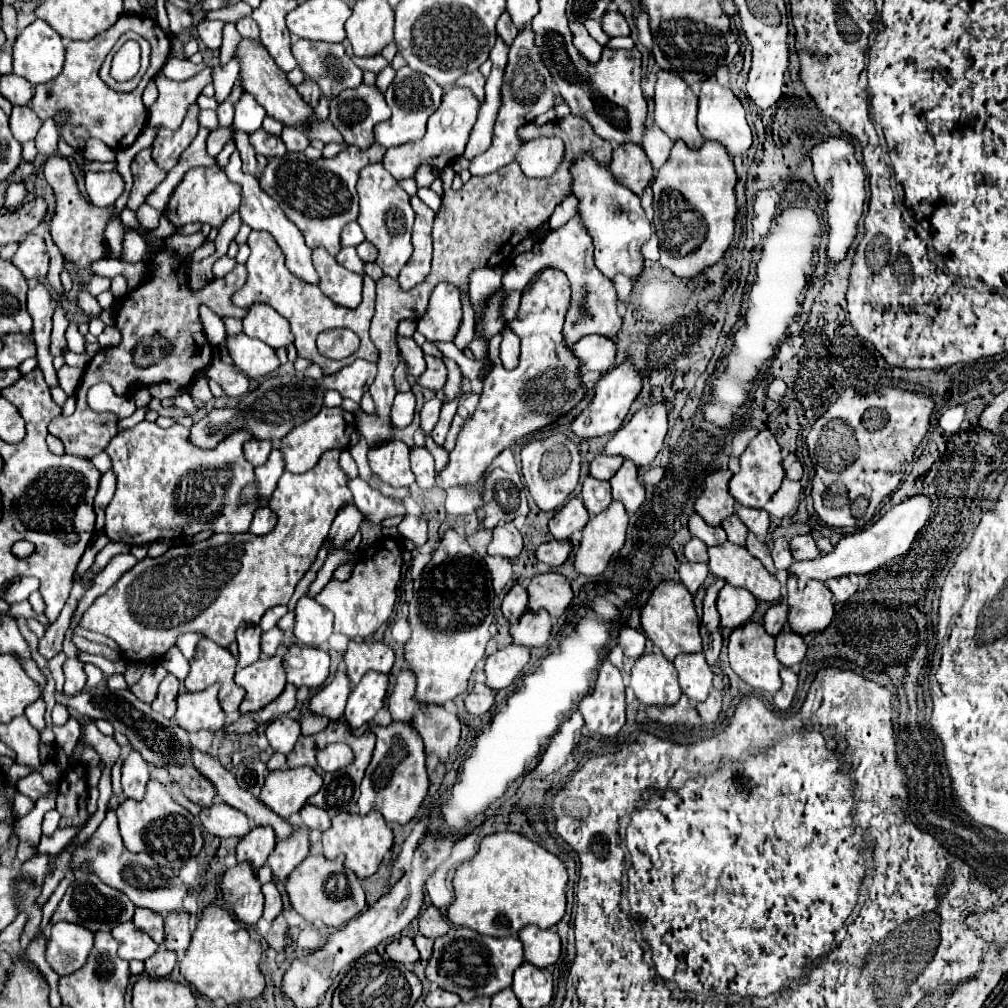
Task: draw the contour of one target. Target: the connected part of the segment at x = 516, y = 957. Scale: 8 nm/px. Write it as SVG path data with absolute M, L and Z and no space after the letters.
M451 928L451 932L435 940L425 976L439 988L455 992L463 1002L469 1002L475 996L493 996L511 986L513 972L523 962L523 944L517 938L491 938L479 936L469 928Z

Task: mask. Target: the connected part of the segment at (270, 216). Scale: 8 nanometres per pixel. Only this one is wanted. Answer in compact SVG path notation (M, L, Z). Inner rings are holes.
M237 150L231 154L229 164L225 166L223 172L227 174L227 178L231 182L241 184L243 202L241 202L241 208L239 208L239 216L241 216L243 224L247 224L253 230L265 230L265 232L269 232L275 238L275 242L279 244L279 248L283 250L283 254L285 254L285 266L289 268L289 272L293 276L297 276L299 280L307 282L307 284L319 284L319 276L317 276L317 272L315 272L315 268L311 264L311 248L307 248L301 230L283 214L283 210L279 208L279 204L275 204L275 200L261 190L259 180L253 174L245 174L241 170L241 158L239 158L239 152Z

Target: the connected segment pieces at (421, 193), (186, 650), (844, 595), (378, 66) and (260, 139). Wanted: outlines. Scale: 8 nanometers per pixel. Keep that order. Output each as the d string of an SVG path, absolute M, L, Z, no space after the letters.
M429 188L429 190L417 190L417 196L419 196L429 208L433 208L435 212L441 208L441 198L439 198L439 194L435 194L431 188Z
M181 634L181 636L177 636L175 646L181 650L181 654L183 654L187 660L191 660L191 658L193 658L195 644L197 644L199 640L201 640L199 634Z
M849 576L833 578L833 580L827 580L825 584L833 592L837 602L845 602L845 600L849 600L857 592L857 582L855 582L855 578L849 578Z
M353 56L353 62L361 68L361 70L371 70L373 74L379 74L389 62L383 56L371 56L371 60L359 60L357 56Z
M257 130L251 134L251 144L255 146L255 152L257 154L263 154L267 158L273 158L273 156L283 156L287 152L283 140L279 136L273 136L273 134L267 134L265 130Z

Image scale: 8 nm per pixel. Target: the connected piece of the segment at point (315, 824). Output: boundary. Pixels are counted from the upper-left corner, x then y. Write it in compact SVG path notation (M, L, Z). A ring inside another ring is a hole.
M305 804L299 814L301 814L301 820L303 820L303 824L307 828L315 828L315 830L321 830L323 832L331 824L329 814L323 808L317 808L317 806L311 806L311 804Z

